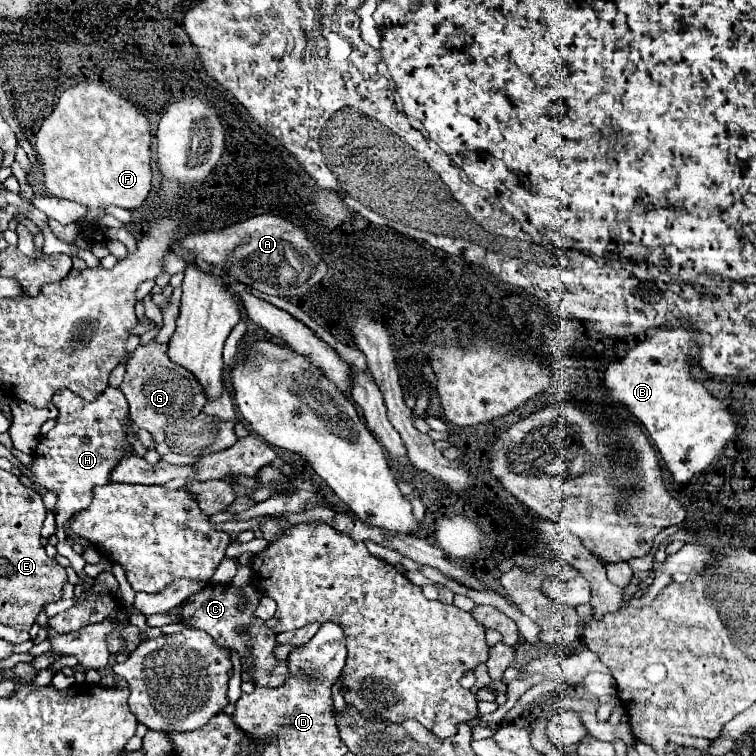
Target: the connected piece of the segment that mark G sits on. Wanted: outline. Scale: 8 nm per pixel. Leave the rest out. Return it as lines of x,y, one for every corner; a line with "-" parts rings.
149,342
147,346
139,346
129,364
125,378
121,382
121,392
125,394
129,402
129,416
131,420
139,426
145,428
155,442
165,440
165,426
175,422
175,420
185,420
197,416
207,398
203,396
203,388
199,388
199,382
185,370
179,368
177,364
171,364
167,360
167,346

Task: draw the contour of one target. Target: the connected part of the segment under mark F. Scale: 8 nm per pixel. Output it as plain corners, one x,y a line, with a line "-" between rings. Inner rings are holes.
83,80
65,90
47,120
37,132
35,152
43,172
41,192
57,198
67,198
89,206
89,216
99,216
101,206
121,206
127,210
139,208
151,190
151,132
147,116
127,102
123,96
111,92
103,82

